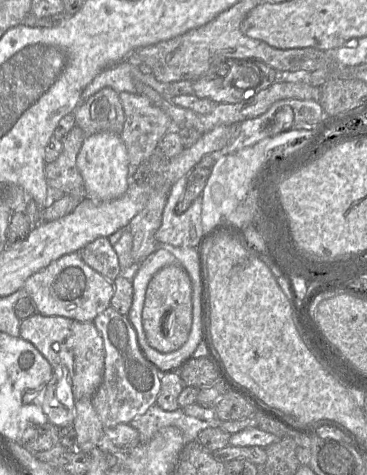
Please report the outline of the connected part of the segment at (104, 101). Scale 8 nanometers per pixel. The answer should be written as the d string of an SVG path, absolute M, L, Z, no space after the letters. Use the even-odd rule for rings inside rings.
M106 87L81 102L74 111L76 125L86 136L100 132L120 135L124 128L125 114L119 93Z

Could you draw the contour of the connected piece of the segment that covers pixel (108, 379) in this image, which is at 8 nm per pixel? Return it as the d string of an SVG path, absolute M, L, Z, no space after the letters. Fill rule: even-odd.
M109 306L93 320L93 324L103 339L105 350L103 380L91 398L93 407L104 428L128 424L156 404L162 373L144 355L127 315Z

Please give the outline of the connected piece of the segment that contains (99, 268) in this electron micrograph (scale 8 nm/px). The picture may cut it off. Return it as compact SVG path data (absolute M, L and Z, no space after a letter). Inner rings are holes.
M99 237L79 250L82 260L95 271L114 281L123 270L109 237Z

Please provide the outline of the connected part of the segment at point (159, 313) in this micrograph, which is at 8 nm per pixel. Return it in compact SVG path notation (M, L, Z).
M180 264L163 267L149 281L142 323L148 342L162 353L176 351L186 343L192 327L192 284L188 273Z

